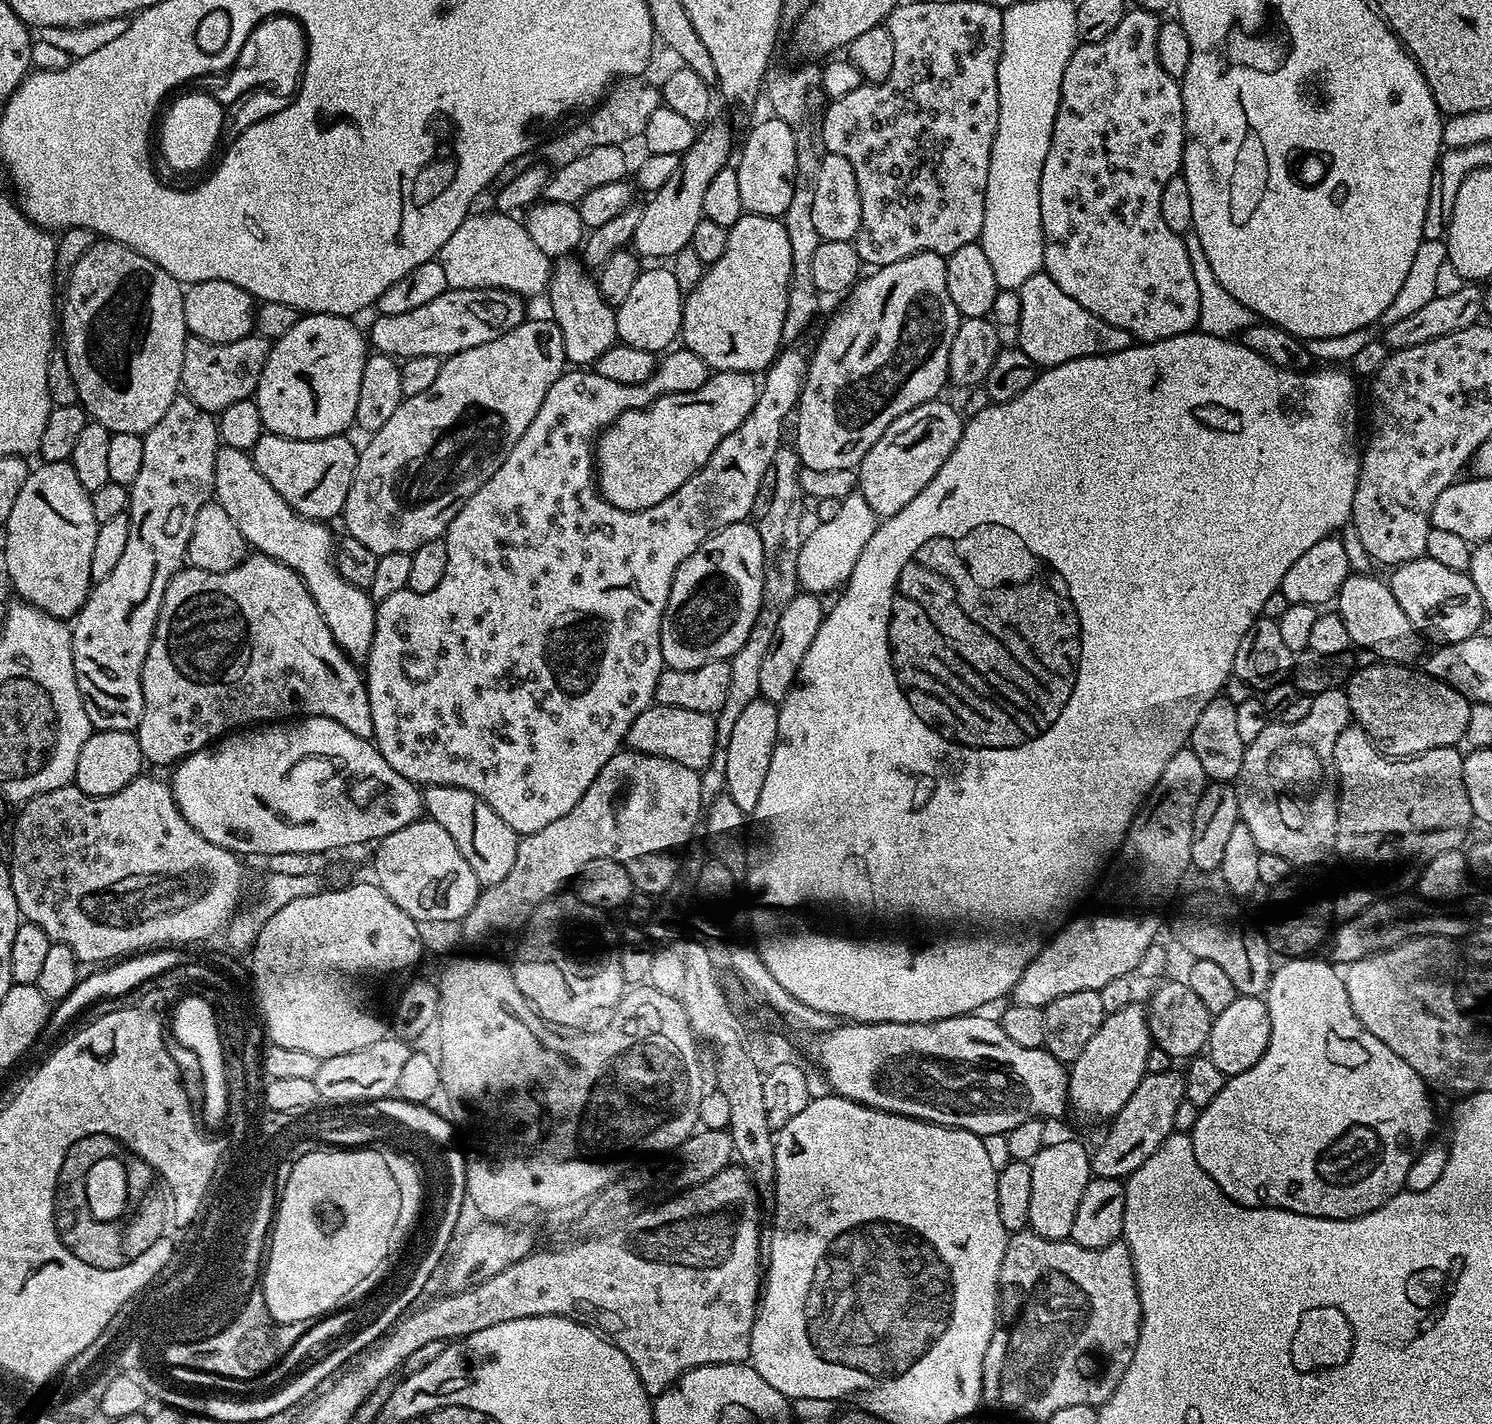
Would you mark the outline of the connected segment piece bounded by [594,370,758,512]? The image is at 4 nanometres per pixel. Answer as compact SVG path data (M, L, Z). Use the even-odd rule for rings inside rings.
M713 371L708 380L693 392L668 392L643 408L631 408L613 420L600 433L594 444L594 471L600 495L618 510L641 512L650 506L658 506L670 494L674 494L714 454L718 442L726 438L754 410L758 395L758 380L750 372Z

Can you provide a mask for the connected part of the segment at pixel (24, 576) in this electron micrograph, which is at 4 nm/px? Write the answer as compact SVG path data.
M44 462L41 468L33 467L28 473L18 498L14 498L14 507L10 518L3 524L4 532L4 568L12 579L12 588L19 599L35 608L41 608L46 614L68 622L75 618L92 591L93 579L90 570L90 557L94 555L94 538L97 523L94 518L94 506L90 493L78 482L71 463Z

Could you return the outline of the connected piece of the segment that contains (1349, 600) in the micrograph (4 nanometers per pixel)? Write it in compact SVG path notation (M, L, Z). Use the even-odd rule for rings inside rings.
M1349 574L1346 582L1342 582L1340 594L1338 597L1338 613L1342 622L1345 623L1346 632L1349 635L1351 643L1360 648L1365 648L1368 652L1373 652L1373 657L1379 658L1384 662L1395 662L1405 666L1411 665L1411 660L1416 660L1420 656L1420 643L1422 637L1417 632L1415 626L1402 614L1402 606L1398 606L1398 598L1394 598L1391 587L1384 584L1373 574Z

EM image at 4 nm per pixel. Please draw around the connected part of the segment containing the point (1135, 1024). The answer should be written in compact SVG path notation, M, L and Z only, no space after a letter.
M1133 1002L1118 1012L1105 1015L1102 1026L1098 1026L1098 1034L1086 1042L1086 1050L1071 1061L1068 1074L1068 1099L1073 1109L1077 1108L1084 1116L1117 1116L1126 1106L1130 1094L1144 1081L1146 1075L1146 1058L1148 1051L1153 1048L1152 1035L1148 1029L1148 1014L1143 1003Z

